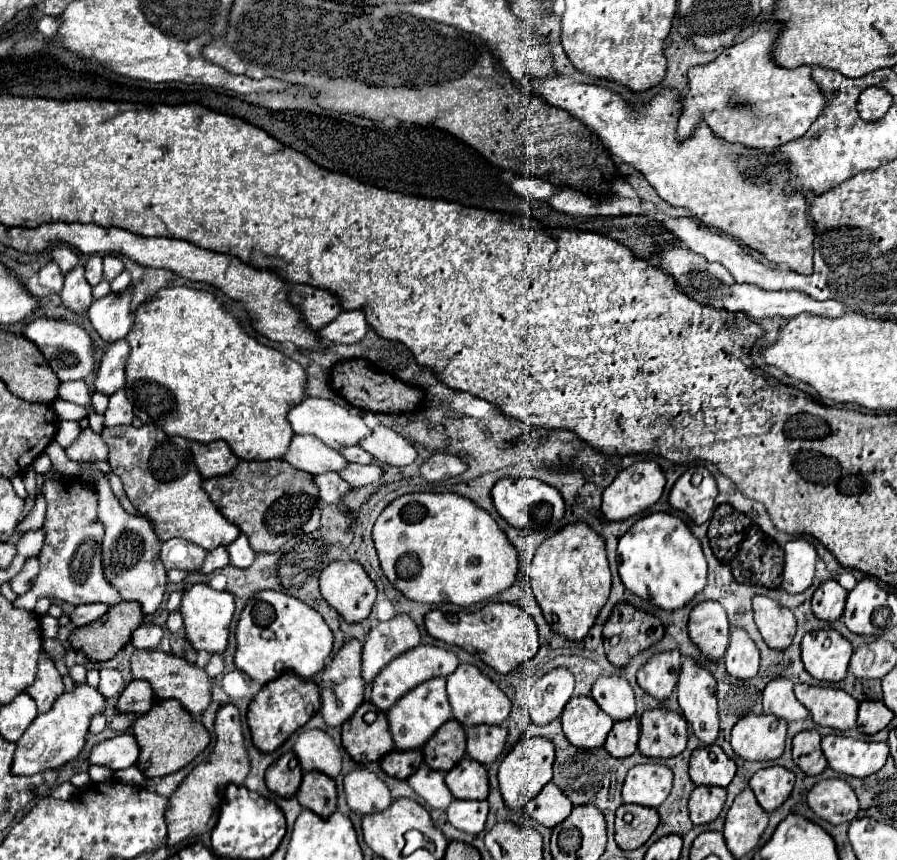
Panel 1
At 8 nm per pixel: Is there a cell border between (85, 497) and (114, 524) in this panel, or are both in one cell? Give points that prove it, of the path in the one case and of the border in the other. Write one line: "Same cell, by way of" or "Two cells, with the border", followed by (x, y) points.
Two cells, with the border (79, 476), (91, 481), (98, 494), (97, 516), (105, 529), (102, 543), (102, 567), (109, 584), (112, 584), (118, 590), (119, 596), (123, 601)

